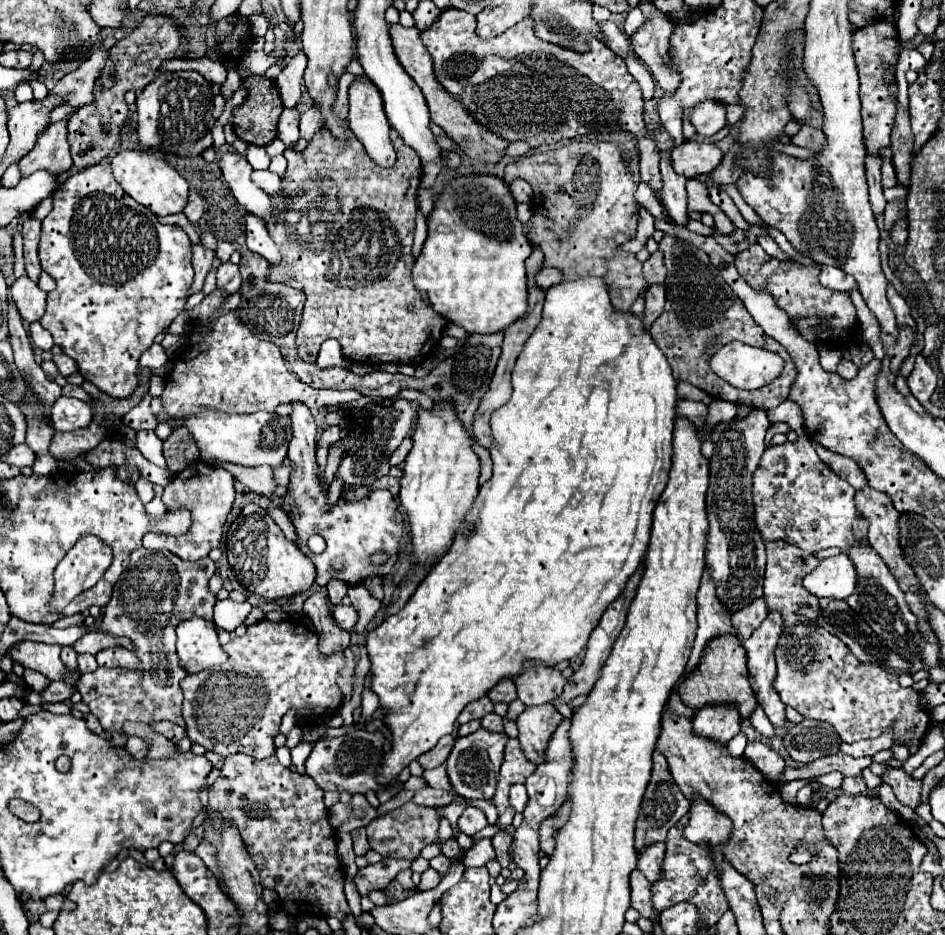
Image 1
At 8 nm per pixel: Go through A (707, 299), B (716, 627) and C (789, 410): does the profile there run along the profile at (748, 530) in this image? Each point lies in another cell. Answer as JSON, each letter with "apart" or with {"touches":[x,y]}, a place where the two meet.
{"A":{"touches":[760,408]},"B":{"touches":[715,589]},"C":{"touches":[767,417]}}

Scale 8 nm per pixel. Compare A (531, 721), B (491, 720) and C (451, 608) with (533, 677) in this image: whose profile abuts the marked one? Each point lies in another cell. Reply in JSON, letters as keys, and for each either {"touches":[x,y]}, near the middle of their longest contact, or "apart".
{"A":{"touches":[540,704]},"B":"apart","C":{"touches":[533,660]}}

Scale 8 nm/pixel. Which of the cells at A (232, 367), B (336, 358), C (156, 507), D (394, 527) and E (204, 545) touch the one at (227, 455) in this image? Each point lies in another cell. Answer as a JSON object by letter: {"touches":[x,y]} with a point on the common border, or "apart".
{"A":{"touches":[227,413]},"B":"apart","C":"apart","D":{"touches":[291,435]},"E":{"touches":[207,464]}}

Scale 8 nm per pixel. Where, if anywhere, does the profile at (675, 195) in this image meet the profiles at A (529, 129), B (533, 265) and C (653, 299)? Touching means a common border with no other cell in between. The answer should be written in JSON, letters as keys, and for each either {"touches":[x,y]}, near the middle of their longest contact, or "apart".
{"A":{"touches":[661,179]},"B":"apart","C":"apart"}

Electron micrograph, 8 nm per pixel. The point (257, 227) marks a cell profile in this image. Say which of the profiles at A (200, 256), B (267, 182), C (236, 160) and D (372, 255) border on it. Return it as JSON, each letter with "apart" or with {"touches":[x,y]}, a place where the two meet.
{"A":"apart","B":"apart","C":{"touches":[257,216]},"D":{"touches":[274,243]}}

